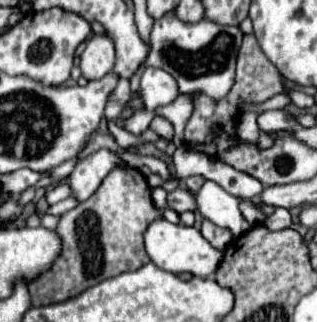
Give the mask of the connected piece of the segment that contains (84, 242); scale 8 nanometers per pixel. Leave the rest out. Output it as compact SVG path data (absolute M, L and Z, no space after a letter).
M130 166L114 168L86 202L80 202L76 208L62 214L56 228L62 238L62 252L50 270L28 282L32 304L46 306L64 302L72 296L78 296L92 284L148 264L150 258L144 250L144 232L152 220L160 218L162 212L152 202L150 186L144 174Z

